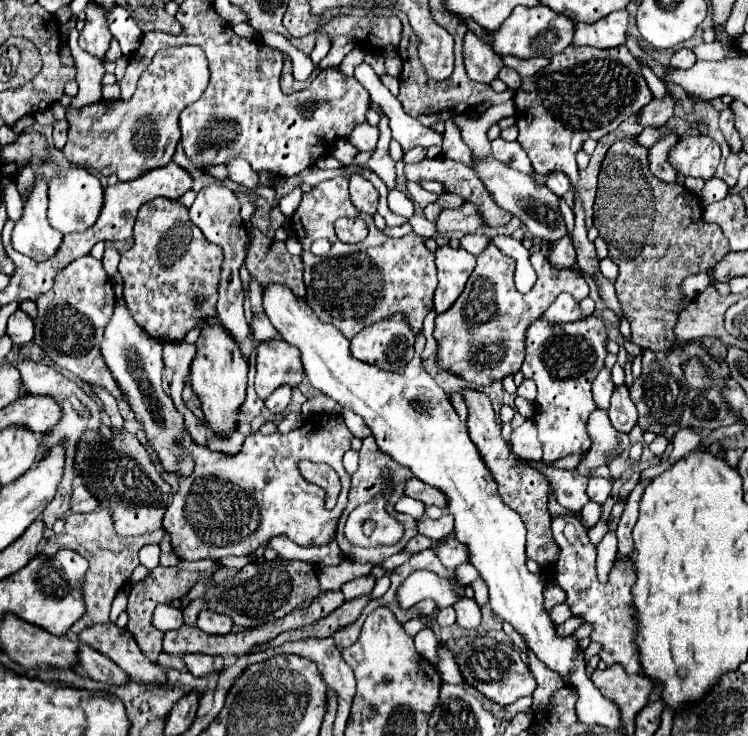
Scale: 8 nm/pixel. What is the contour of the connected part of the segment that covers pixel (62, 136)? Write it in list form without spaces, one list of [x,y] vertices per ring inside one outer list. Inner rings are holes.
[[[66,119],[53,123],[53,146],[62,150],[67,142],[68,122]]]

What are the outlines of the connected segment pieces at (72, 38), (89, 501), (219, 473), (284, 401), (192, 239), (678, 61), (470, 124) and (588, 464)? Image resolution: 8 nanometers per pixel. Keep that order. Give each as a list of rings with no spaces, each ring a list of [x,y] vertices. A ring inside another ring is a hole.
[[[72,28],[70,30],[70,36],[68,36],[68,46],[70,46],[70,52],[76,60],[76,70],[78,70],[78,76],[76,76],[76,82],[80,86],[80,92],[76,94],[76,98],[66,106],[68,108],[74,108],[74,110],[82,110],[82,106],[88,106],[88,104],[96,104],[102,96],[100,96],[100,80],[104,76],[104,64],[102,60],[96,60],[94,56],[90,56],[88,52],[84,52],[80,46],[78,46],[78,30]]]
[[[76,486],[72,496],[70,496],[70,510],[72,512],[92,512],[96,510],[100,504],[94,502],[94,498],[90,496],[90,492],[86,492],[86,486]]]
[[[320,414],[308,418],[300,430],[288,434],[276,432],[272,436],[264,436],[254,432],[250,438],[246,438],[242,452],[228,458],[212,452],[210,448],[196,446],[186,432],[186,448],[190,448],[196,468],[192,476],[178,480],[178,494],[172,498],[162,522],[164,530],[170,534],[174,554],[182,560],[250,556],[266,538],[282,534],[286,534],[298,546],[320,546],[330,542],[336,534],[336,522],[342,514],[343,504],[348,500],[338,500],[332,510],[326,510],[322,498],[316,494],[320,492],[322,496],[322,490],[308,484],[300,476],[296,462],[310,460],[342,466],[342,456],[346,450],[350,450],[352,438],[354,436],[346,428],[342,416]],[[232,480],[236,482],[236,488],[230,484]],[[220,492],[236,492],[236,502],[232,502],[232,520],[220,520]]]
[[[278,388],[278,392],[272,392],[268,398],[266,398],[266,408],[274,414],[282,414],[290,402],[290,388]]]
[[[162,198],[144,204],[136,218],[134,244],[122,254],[118,266],[132,318],[160,342],[182,342],[194,326],[216,318],[222,260],[222,250],[206,242],[182,204]],[[196,296],[206,296],[206,302],[196,306]]]
[[[680,48],[678,52],[674,52],[670,66],[674,66],[674,68],[682,68],[682,70],[688,70],[688,68],[694,66],[694,62],[696,62],[694,52],[692,52],[690,48]]]
[[[513,100],[504,102],[500,106],[492,106],[488,108],[484,114],[480,114],[478,120],[470,120],[466,114],[458,114],[454,116],[454,124],[460,128],[462,140],[470,146],[470,150],[478,156],[486,156],[490,154],[490,142],[488,142],[488,128],[492,124],[496,124],[500,118],[504,116],[512,116],[516,114],[516,107]]]
[[[594,410],[590,414],[590,438],[592,438],[590,452],[578,466],[578,472],[582,472],[584,476],[590,476],[590,472],[596,466],[602,466],[602,464],[610,462],[606,452],[620,454],[630,446],[628,434],[616,432],[610,424],[608,412],[604,412],[604,410]]]

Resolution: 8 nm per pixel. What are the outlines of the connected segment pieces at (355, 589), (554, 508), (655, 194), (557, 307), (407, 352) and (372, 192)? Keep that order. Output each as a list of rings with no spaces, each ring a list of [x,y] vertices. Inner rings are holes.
[[[360,576],[356,580],[350,580],[342,586],[342,594],[346,596],[346,600],[358,598],[358,596],[368,596],[374,590],[376,578],[374,576]]]
[[[554,493],[549,494],[547,507],[552,516],[554,516],[554,515],[575,516],[582,522],[582,517],[581,517],[580,513],[577,514],[577,513],[572,512],[571,510],[564,509],[556,501],[556,496],[554,496]]]
[[[620,140],[618,144],[614,144],[614,146],[608,150],[608,154],[606,154],[606,158],[604,158],[604,162],[602,162],[602,170],[600,170],[600,178],[598,178],[598,194],[596,194],[596,204],[594,204],[594,226],[600,230],[600,236],[604,236],[604,240],[608,242],[608,252],[610,252],[612,262],[618,264],[619,272],[618,278],[616,278],[616,294],[618,294],[618,300],[620,300],[620,304],[622,304],[622,308],[624,308],[626,318],[630,320],[632,342],[638,344],[642,350],[652,350],[652,352],[670,352],[670,350],[674,350],[674,348],[684,348],[686,342],[680,342],[680,340],[676,338],[676,334],[674,334],[674,328],[676,328],[678,318],[680,318],[680,312],[682,312],[682,302],[684,302],[684,298],[686,298],[686,294],[684,294],[682,288],[680,288],[680,286],[682,286],[682,280],[688,278],[688,276],[692,276],[692,274],[698,274],[698,272],[708,272],[720,258],[724,258],[724,256],[730,252],[728,240],[724,238],[720,226],[718,226],[718,224],[710,224],[710,222],[706,222],[706,220],[702,218],[700,198],[698,198],[694,192],[686,190],[684,186],[668,184],[668,182],[664,184],[664,182],[656,180],[656,178],[650,174],[648,166],[646,166],[646,148],[638,146],[634,140]]]
[[[560,294],[556,302],[544,312],[544,318],[550,320],[552,324],[566,324],[566,322],[576,322],[582,320],[584,314],[580,310],[580,304],[570,296],[570,294]]]
[[[402,316],[382,320],[358,332],[350,340],[350,352],[360,362],[396,372],[414,356],[414,334]]]
[[[362,176],[350,178],[350,196],[352,204],[358,208],[358,212],[374,214],[378,208],[378,190]]]

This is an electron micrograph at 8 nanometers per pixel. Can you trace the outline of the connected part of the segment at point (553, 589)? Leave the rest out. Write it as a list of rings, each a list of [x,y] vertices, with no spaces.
[[[550,580],[544,586],[544,610],[552,610],[556,604],[564,602],[566,594],[562,588],[558,588],[558,584],[554,584],[554,580]]]

